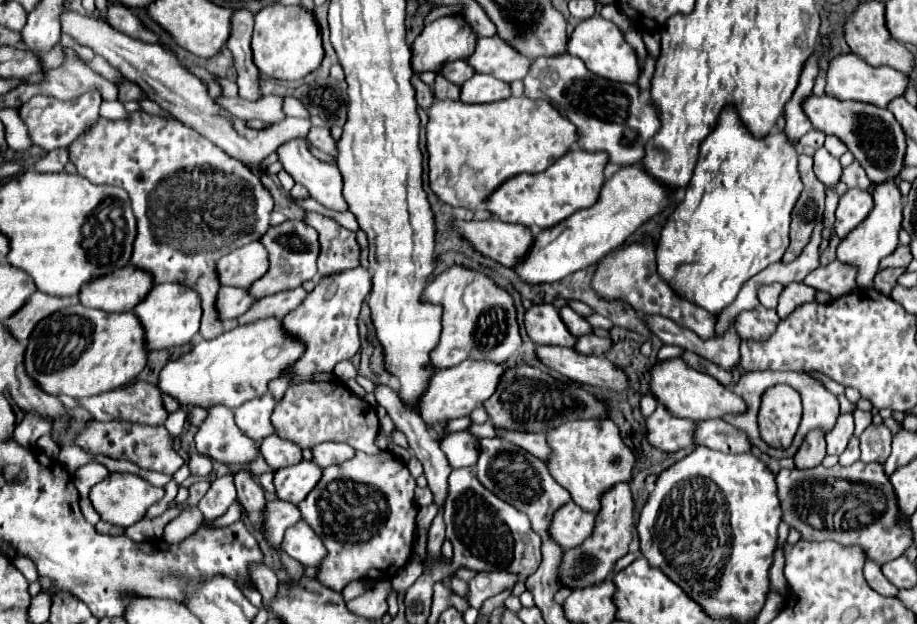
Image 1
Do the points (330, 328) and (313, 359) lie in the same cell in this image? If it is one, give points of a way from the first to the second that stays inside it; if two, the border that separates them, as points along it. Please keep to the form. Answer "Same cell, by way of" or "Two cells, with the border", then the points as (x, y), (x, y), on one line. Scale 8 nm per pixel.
Same cell, by way of (316, 338)

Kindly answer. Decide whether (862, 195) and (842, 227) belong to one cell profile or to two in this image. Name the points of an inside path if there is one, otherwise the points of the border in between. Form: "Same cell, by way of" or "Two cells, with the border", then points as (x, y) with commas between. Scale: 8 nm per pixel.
Same cell, by way of (845, 215), (845, 224)

